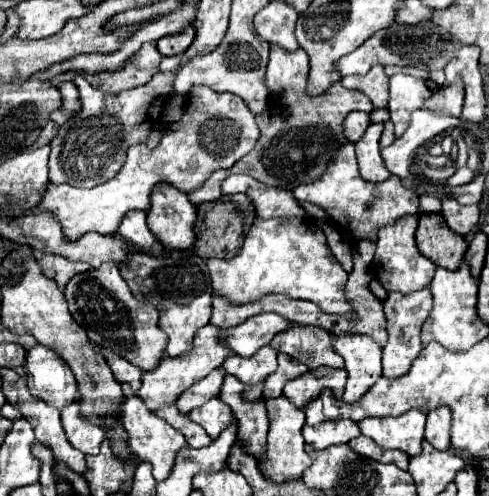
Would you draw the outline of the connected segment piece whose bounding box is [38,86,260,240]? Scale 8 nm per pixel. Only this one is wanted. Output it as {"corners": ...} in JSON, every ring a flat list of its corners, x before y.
{"corners":[[196,86,188,94,182,120,172,122,166,128,164,138,154,150,148,150,146,144,130,146,128,160,120,172,112,180,94,188,48,184,38,208,56,214,68,240,76,240,86,232,114,234,126,212,150,208,150,194,156,184,170,184,182,192,190,192,198,188,214,170,234,166,254,148,258,138,260,130,254,114,238,96,216,94,208,86]]}

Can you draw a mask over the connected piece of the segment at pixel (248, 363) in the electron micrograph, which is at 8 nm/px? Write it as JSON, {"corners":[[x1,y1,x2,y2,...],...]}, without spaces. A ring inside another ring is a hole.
{"corners":[[264,346,250,358,242,358,242,356,234,354,234,356,226,358,226,362,222,366,228,374,236,376,240,382,256,384,276,370,276,354,278,354,276,350,272,350,270,346]]}

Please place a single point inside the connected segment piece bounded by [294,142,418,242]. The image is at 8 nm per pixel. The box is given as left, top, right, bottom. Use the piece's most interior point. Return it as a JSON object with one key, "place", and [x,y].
{"place":[361,208]}

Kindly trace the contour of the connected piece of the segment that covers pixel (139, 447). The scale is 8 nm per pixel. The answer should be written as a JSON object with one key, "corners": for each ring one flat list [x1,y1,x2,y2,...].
{"corners":[[126,382,122,384,122,390,124,390,124,398,122,398,122,402,118,406,118,412,114,416,104,418,104,420,118,420,122,424,126,436,128,436,126,442,128,442,128,448,132,450,132,454,136,454,144,462,150,462,154,466,154,478,156,480,164,480,164,478,168,478,168,474,170,474,170,470,174,466,176,452,182,446,186,446,186,440,164,418,158,418,154,412,150,412,144,406,142,398,140,396,134,396,134,392,130,390,130,386]]}

